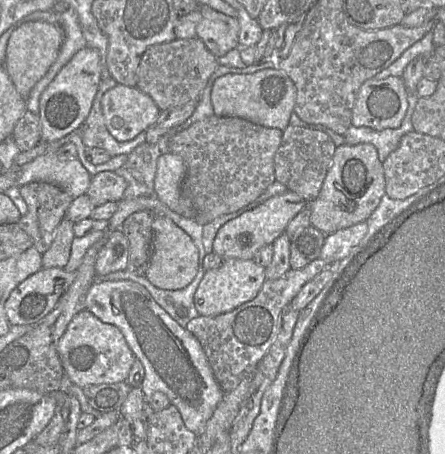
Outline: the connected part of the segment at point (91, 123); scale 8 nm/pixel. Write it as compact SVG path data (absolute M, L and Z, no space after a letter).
M112 77L100 81L98 91L92 103L91 110L82 125L82 141L87 148L102 148L112 157L128 155L138 145L146 140L146 131L139 133L134 139L127 142L119 142L108 131L102 111L102 97L108 90L117 85Z

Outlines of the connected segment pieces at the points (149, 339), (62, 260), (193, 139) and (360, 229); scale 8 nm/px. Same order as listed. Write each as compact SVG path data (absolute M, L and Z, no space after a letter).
M131 280L95 281L87 293L85 309L102 322L115 325L122 332L128 346L143 365L144 377L140 388L145 400L149 403L156 391L165 393L180 412L186 428L200 435L225 392L215 379L198 339L173 320L141 284Z
M64 217L58 225L49 249L42 254L42 267L64 268L68 263L72 241L75 237L73 226L75 223Z
M214 114L212 116L206 117L200 121L195 122L190 127L177 133L175 136L173 136L169 140L169 144L168 144L169 152L179 155L183 159L186 165L187 173L182 184L182 192L183 192L183 195L186 198L188 198L190 202L192 203L195 210L194 219L198 223L200 223L201 225L204 225L208 222L211 222L212 220L214 220L215 218L219 216L240 210L241 208L255 201L266 190L266 188L276 180L275 173L274 173L274 155L281 144L282 134L283 134L283 131L281 131L280 129L264 127L261 125L252 123L243 118L220 117Z
M366 221L326 234L319 258L327 264L335 264L345 258L367 231Z

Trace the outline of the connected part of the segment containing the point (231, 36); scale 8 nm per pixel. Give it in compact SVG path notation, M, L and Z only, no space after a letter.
M199 5L202 19L196 28L196 37L217 58L239 47L239 21L207 5Z

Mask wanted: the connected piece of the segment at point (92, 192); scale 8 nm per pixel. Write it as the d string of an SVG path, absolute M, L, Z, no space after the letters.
M102 171L91 178L86 194L98 207L109 201L118 202L123 199L127 185L127 181L115 171Z

